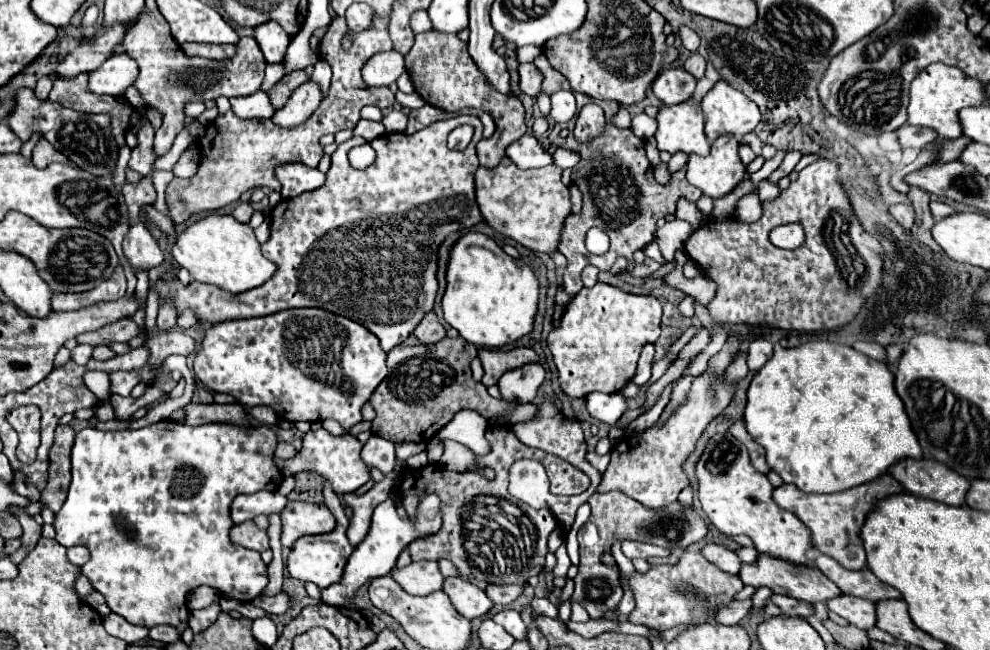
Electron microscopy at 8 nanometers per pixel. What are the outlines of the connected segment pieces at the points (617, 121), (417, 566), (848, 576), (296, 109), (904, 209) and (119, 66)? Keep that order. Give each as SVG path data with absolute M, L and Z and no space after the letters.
M620 107L618 113L612 119L608 119L608 123L614 125L614 127L620 127L620 129L630 127L630 113L628 113L628 109L626 107Z
M436 561L410 563L404 569L394 569L392 577L410 595L430 595L432 591L440 591L444 585L444 577Z
M820 555L816 559L816 567L830 579L834 581L842 593L862 597L868 601L884 601L884 599L902 599L900 591L894 587L882 583L870 569L860 569L860 571L850 571L844 569L840 563L836 563L828 555Z
M306 81L290 95L286 107L276 111L272 121L280 123L280 127L298 127L318 109L322 99L324 95L320 91L320 85L314 81Z
M894 205L894 207L890 207L890 213L894 215L894 219L896 219L904 229L912 229L912 223L914 223L912 205Z
M118 53L110 57L100 69L92 71L90 77L90 91L100 95L122 97L128 87L134 85L138 75L138 63L130 59L126 53Z

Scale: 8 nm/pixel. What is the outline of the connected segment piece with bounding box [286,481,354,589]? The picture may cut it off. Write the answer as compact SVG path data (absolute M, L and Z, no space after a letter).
M324 481L323 488L324 504L330 509L336 519L338 519L338 527L336 531L332 533L324 533L324 535L306 535L306 537L300 537L294 545L294 549L290 551L288 555L288 571L294 579L300 579L300 581L312 581L314 585L318 585L320 589L324 587L330 587L332 583L338 583L342 579L342 573L344 573L344 567L346 567L346 561L350 557L350 553L354 551L354 547L348 543L348 537L346 537L346 529L348 529L348 519L344 515L344 507L342 507L339 496L332 490L328 481Z

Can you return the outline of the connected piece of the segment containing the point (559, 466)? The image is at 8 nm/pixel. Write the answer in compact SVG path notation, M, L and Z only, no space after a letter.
M550 455L550 493L554 495L580 495L590 485L588 475L578 471L560 457Z

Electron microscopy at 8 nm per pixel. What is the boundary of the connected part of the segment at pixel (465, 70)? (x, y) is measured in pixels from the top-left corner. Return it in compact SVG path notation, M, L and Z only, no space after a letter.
M428 31L416 35L416 43L410 49L406 59L406 71L414 83L416 93L430 105L436 105L438 109L444 109L448 113L456 113L464 107L476 107L484 109L492 115L496 123L496 131L491 138L482 139L476 146L477 156L482 167L496 167L502 157L506 155L506 147L520 139L526 133L526 121L524 121L524 107L518 97L506 97L498 91L494 91L484 75L478 71L476 63L472 61L468 53L468 45L462 43L456 35L450 33L438 33Z

